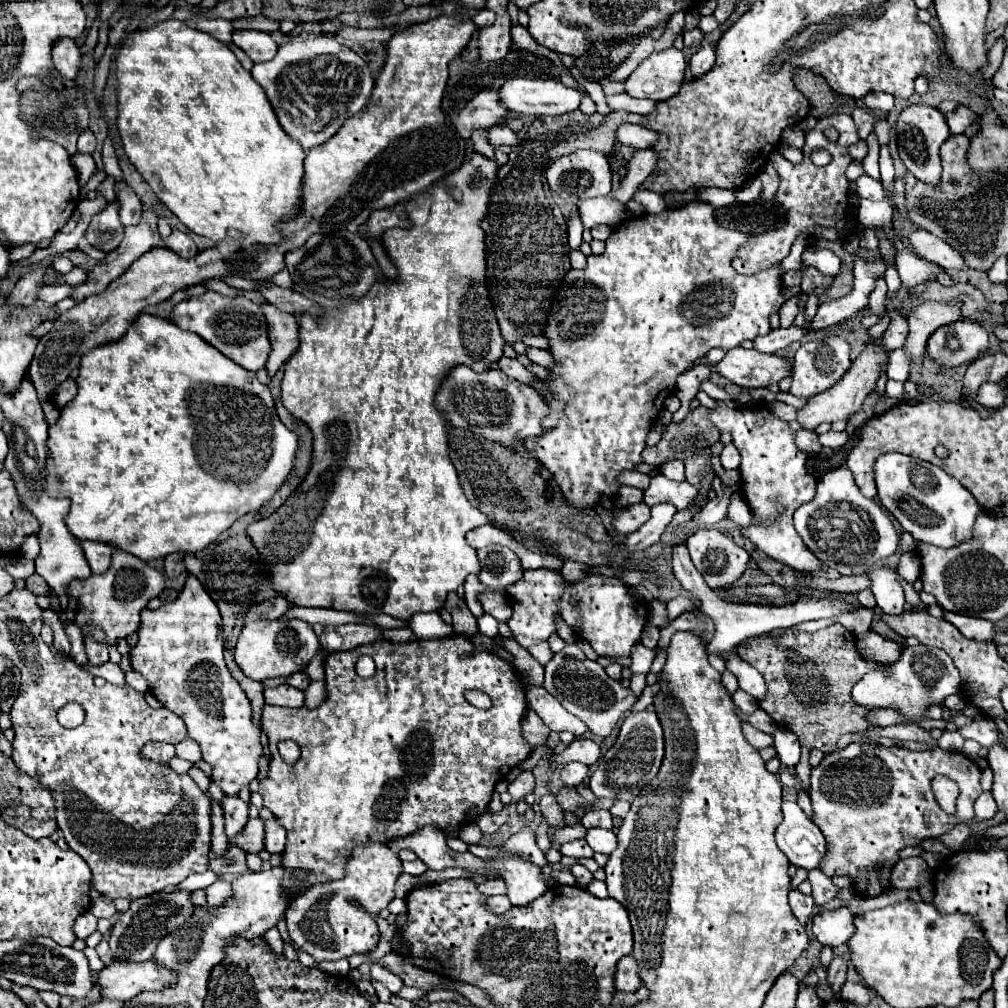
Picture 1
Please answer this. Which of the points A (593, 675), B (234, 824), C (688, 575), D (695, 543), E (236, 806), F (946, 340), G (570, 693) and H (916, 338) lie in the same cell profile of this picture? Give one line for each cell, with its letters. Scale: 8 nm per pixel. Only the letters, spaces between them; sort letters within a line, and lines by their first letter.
A G
B E
C
D
F
H

